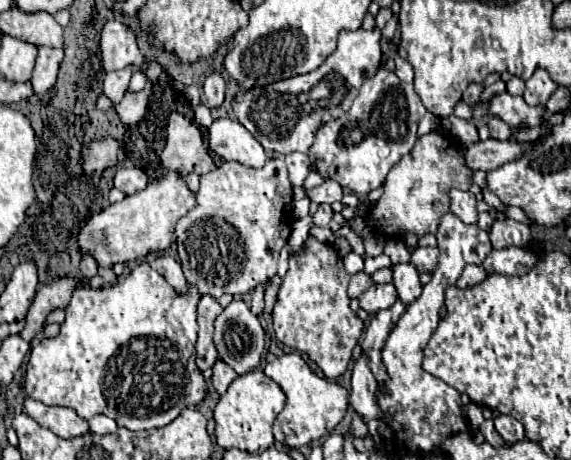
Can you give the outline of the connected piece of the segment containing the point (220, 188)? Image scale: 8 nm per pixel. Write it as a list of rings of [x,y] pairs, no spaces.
[[[282,155],[264,167],[244,167],[236,161],[200,177],[196,207],[176,223],[176,245],[182,271],[200,295],[244,295],[276,275],[278,255],[292,227],[292,185]]]

